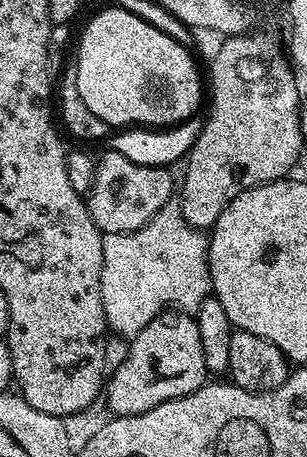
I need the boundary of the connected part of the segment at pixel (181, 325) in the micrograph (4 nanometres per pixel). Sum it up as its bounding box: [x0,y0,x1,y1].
[106,310,209,417]

